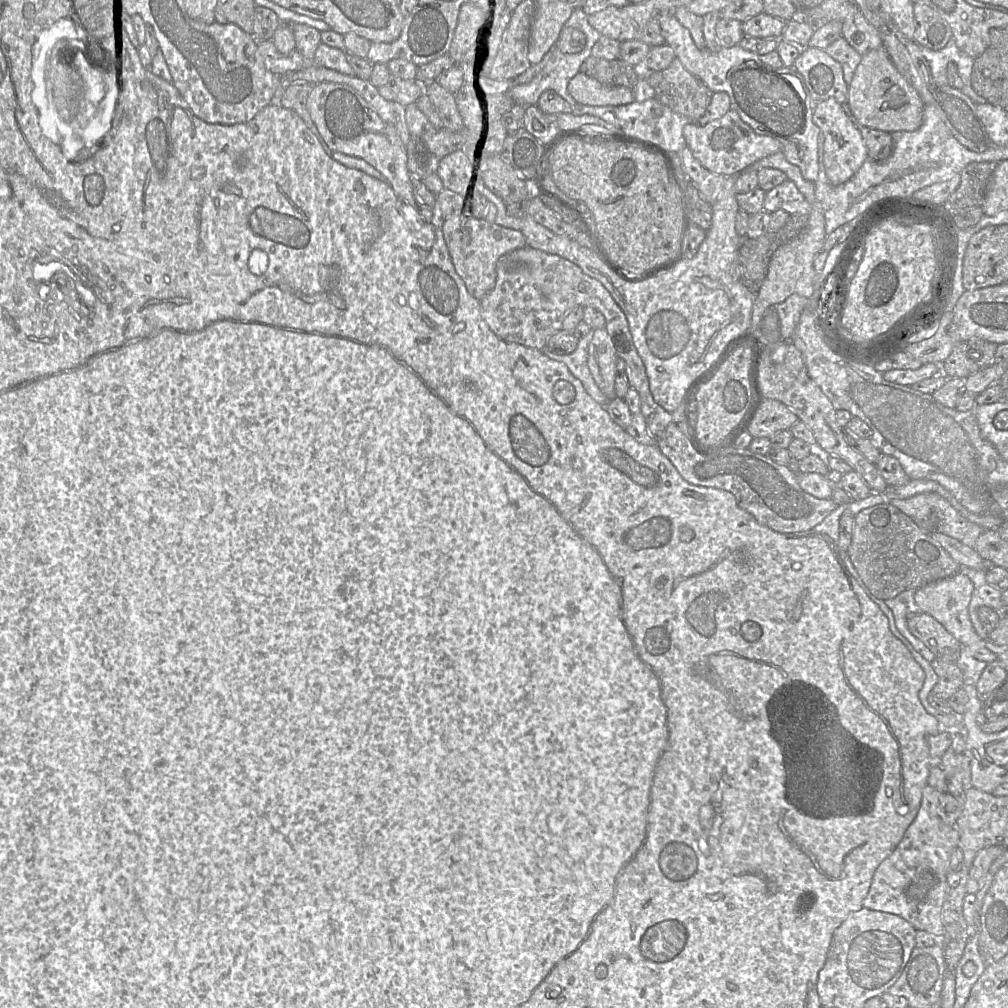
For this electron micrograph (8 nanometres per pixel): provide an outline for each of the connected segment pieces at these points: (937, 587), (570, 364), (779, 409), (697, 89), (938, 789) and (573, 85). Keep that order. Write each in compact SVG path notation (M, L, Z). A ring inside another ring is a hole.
M957 573L917 589L915 602L924 613L934 617L963 646L967 646L975 659L991 663L997 660L997 656L986 647L985 640L976 633L969 617L969 603L973 590L974 585L971 579L964 574Z
M593 329L585 336L579 338L577 348L570 354L555 354L547 347L541 350L550 359L564 363L571 374L581 381L585 391L599 404L605 406L608 398L596 385L588 367L588 346L593 338Z
M763 397L748 426L752 438L770 438L781 430L788 430L798 417L783 403Z
M676 57L666 69L645 80L654 89L655 98L660 103L691 122L697 122L704 115L714 93L689 73Z
M939 766L930 768L917 816L906 830L893 852L876 869L869 892L864 899L865 908L892 913L908 921L916 930L923 930L940 940L944 935L942 908L946 893L947 871L953 851L959 846L960 834L955 826L943 823L938 814L940 794L945 790L946 775Z
M581 72L568 83L569 94L587 106L620 106L635 101L632 89L624 86L607 86Z

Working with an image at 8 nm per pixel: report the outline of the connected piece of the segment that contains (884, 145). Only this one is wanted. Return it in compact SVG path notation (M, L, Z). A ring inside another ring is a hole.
M848 103L841 104L844 112L849 117L853 125L861 133L867 148L867 159L875 162L883 162L893 151L893 141L891 133L872 129L861 125L852 114Z

